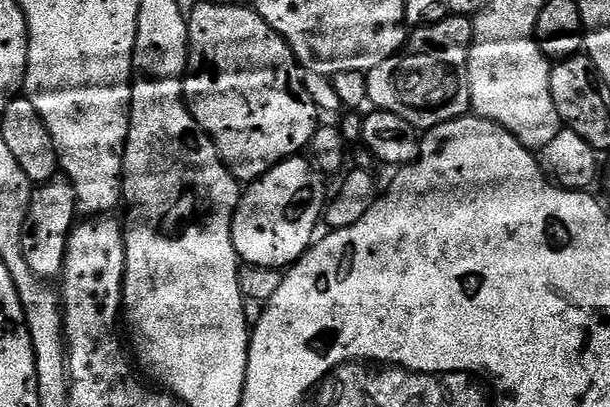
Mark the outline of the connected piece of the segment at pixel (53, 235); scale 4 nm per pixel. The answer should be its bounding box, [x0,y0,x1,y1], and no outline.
[19,175,78,283]

